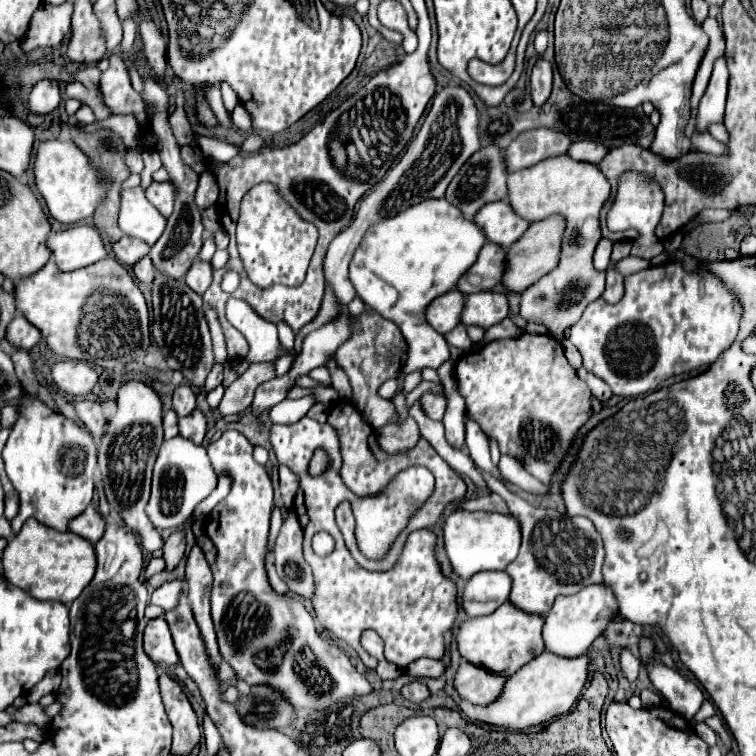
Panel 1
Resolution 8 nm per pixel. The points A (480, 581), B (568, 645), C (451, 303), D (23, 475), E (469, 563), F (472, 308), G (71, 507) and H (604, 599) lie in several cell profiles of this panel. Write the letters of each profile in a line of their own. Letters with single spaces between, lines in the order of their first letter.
A
B H
C
D G
E
F

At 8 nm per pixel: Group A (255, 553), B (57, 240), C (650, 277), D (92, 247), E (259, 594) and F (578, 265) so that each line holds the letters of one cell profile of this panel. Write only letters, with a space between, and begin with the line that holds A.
A E
B D
C
F

